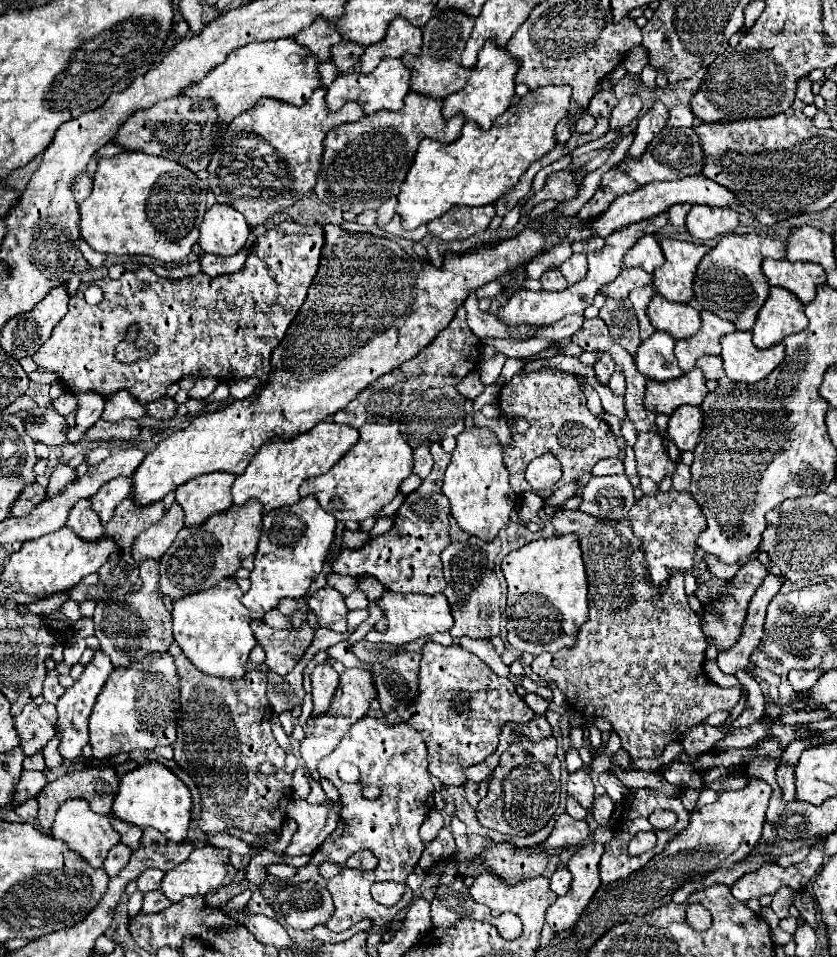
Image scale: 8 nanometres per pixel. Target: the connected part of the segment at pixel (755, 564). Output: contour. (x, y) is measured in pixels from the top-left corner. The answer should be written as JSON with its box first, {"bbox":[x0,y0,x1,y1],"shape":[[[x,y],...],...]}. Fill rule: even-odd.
{"bbox":[701,559,767,653],"shape":[[[759,559],[755,561],[749,561],[747,565],[743,565],[739,569],[739,573],[727,581],[719,593],[717,599],[711,599],[711,601],[705,601],[703,603],[703,619],[701,619],[701,627],[703,627],[703,633],[705,633],[705,641],[707,645],[715,645],[715,649],[721,653],[721,651],[727,651],[731,649],[733,645],[737,645],[739,637],[741,637],[741,627],[743,627],[743,621],[745,621],[745,615],[747,615],[747,607],[749,607],[749,601],[753,597],[753,593],[757,591],[757,587],[763,583],[767,571],[765,567],[761,565]]]}

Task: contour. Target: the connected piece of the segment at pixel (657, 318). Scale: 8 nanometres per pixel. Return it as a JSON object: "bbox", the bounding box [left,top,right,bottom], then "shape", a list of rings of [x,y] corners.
{"bbox":[647,293,701,339],"shape":[[[655,293],[649,301],[647,317],[657,331],[665,331],[675,339],[689,339],[701,327],[697,309],[683,303],[671,303],[659,293]]]}

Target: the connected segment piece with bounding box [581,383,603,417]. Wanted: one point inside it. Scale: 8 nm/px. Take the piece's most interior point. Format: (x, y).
(593, 402)

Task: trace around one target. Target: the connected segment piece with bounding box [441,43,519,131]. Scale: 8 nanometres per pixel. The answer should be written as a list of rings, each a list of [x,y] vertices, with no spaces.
[[[485,43],[483,49],[479,51],[477,63],[471,71],[471,77],[467,79],[467,85],[463,87],[463,91],[449,95],[443,101],[443,119],[451,119],[453,115],[461,113],[465,115],[465,119],[475,121],[483,131],[489,131],[493,121],[505,113],[505,109],[511,105],[511,97],[515,91],[515,67],[519,67],[519,63],[515,63],[515,59],[511,59],[511,55],[507,55],[507,51],[495,47],[495,43]]]

